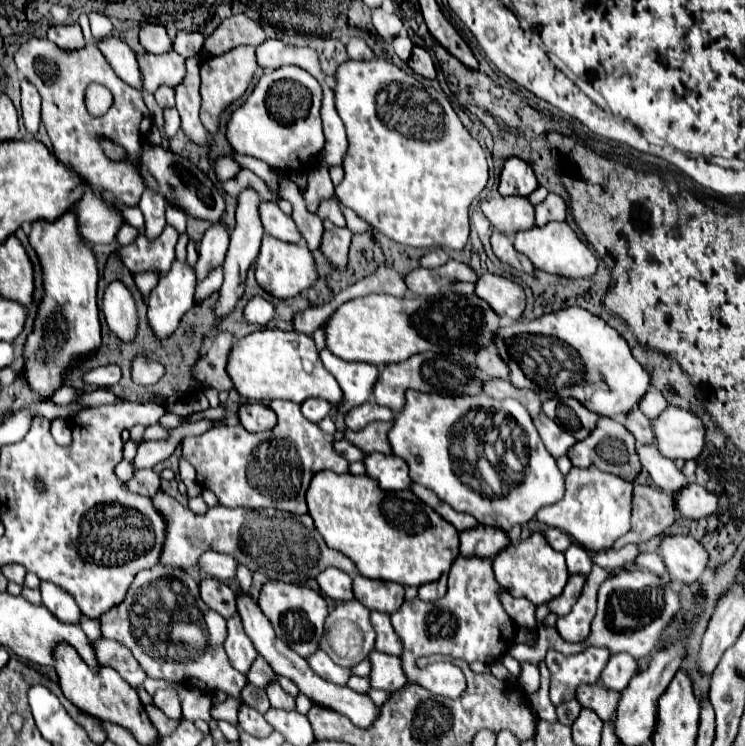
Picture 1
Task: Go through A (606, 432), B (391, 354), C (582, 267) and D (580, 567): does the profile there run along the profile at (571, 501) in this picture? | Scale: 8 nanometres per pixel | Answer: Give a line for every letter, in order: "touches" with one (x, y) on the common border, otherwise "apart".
A: touches (604, 471)
B: apart
C: apart
D: touches (581, 547)

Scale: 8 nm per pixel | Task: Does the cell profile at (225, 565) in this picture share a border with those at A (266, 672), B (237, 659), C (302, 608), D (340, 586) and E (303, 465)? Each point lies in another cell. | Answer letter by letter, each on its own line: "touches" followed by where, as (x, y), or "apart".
A: apart
B: apart
C: apart
D: apart
E: apart

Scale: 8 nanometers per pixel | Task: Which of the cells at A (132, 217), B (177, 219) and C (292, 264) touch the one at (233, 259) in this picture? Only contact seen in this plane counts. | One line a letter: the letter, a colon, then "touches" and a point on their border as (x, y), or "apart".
A: apart
B: apart
C: touches (259, 249)

